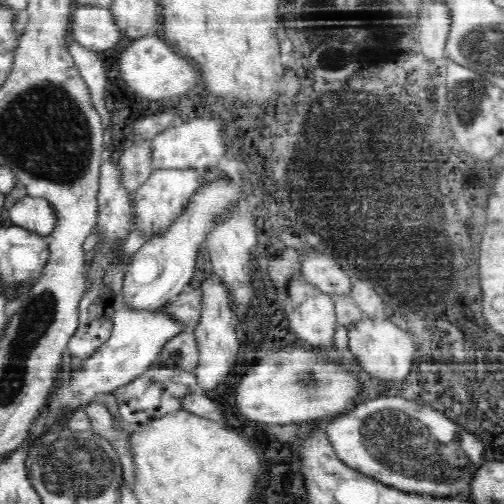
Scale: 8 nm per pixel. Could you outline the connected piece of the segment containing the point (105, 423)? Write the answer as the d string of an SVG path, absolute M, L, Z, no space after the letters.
M92 402L83 409L90 419L92 430L107 439L116 448L123 469L123 479L131 486L133 484L133 462L128 454L128 445L126 445L128 434L114 428L110 412L102 402Z

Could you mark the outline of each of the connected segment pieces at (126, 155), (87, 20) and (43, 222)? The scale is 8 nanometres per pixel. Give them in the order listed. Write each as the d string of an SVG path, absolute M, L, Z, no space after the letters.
M144 141L139 145L128 143L120 146L122 155L115 164L115 170L117 170L117 178L122 183L124 191L130 196L150 178L152 167L149 166L149 143Z
M80 5L71 14L68 38L69 41L72 41L72 44L78 44L98 54L110 50L112 46L116 46L120 41L120 31L116 30L109 9Z
M22 197L9 210L11 222L41 237L50 238L59 224L59 215L49 201Z

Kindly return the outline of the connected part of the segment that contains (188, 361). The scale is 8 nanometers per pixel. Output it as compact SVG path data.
M182 330L168 338L154 358L152 367L172 369L174 373L193 372L198 364L198 347L192 330Z

